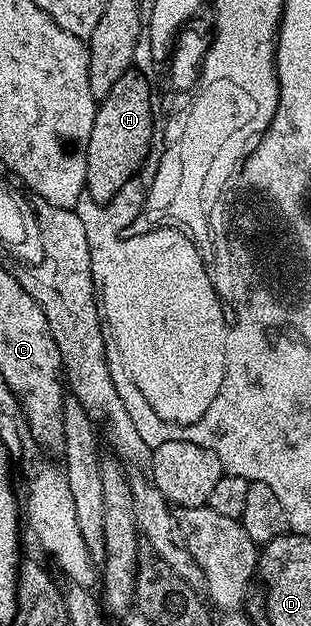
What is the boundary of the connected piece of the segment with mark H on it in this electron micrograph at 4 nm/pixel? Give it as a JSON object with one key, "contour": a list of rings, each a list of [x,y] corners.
{"contour":[[[131,68],[116,80],[112,92],[97,103],[92,124],[92,136],[88,136],[86,149],[85,193],[94,202],[110,200],[128,180],[142,169],[146,157],[152,153],[154,142],[154,102],[150,99],[150,82]]]}

